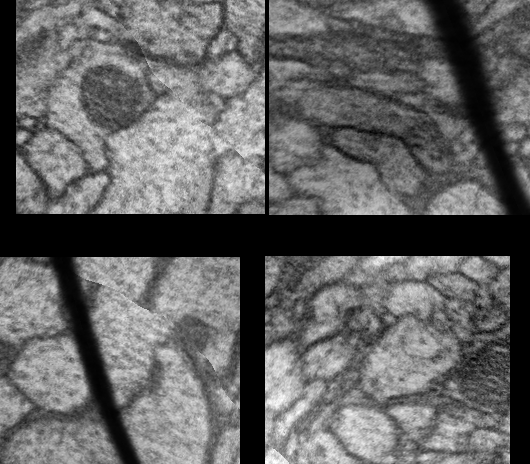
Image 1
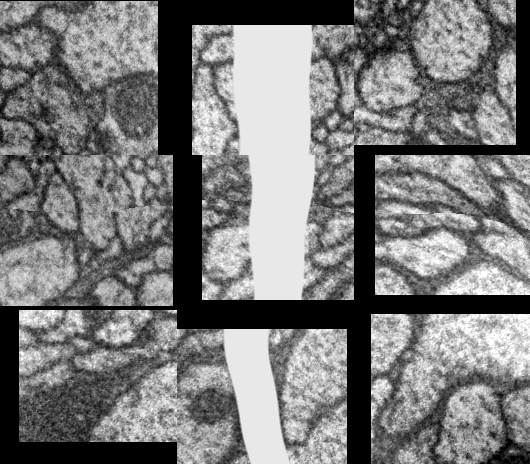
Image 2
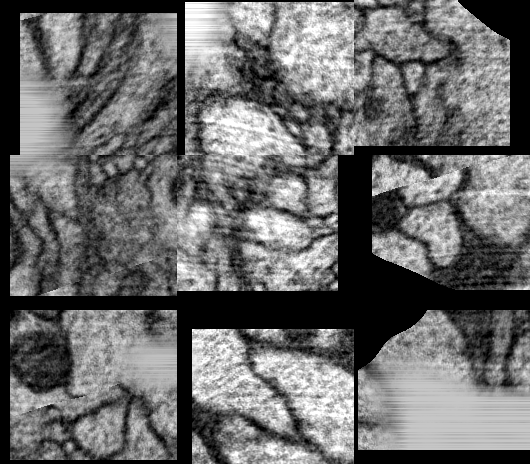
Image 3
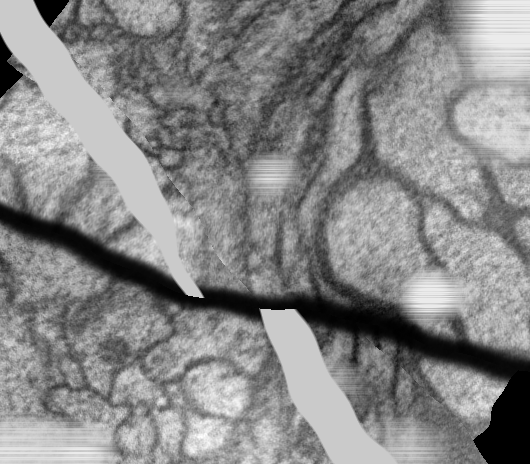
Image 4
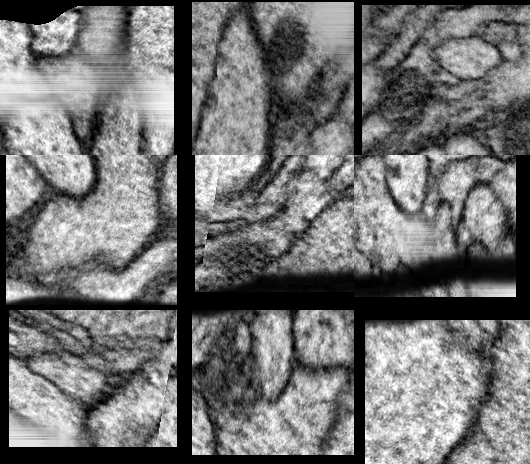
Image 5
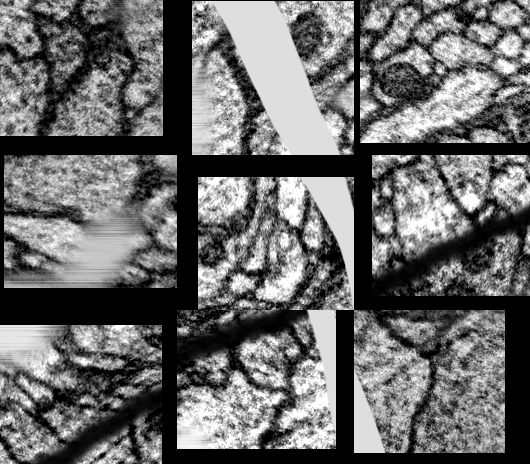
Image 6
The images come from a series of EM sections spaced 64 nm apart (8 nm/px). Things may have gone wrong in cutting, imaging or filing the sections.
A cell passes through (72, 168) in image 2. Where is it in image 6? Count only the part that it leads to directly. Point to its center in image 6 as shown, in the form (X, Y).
(429, 226)

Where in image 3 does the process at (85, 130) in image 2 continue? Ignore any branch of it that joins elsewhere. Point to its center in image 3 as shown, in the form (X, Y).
(382, 123)

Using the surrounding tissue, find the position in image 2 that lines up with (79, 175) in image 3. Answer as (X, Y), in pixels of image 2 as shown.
(224, 224)

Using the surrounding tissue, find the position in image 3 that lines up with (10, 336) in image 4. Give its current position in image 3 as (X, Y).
(465, 113)

